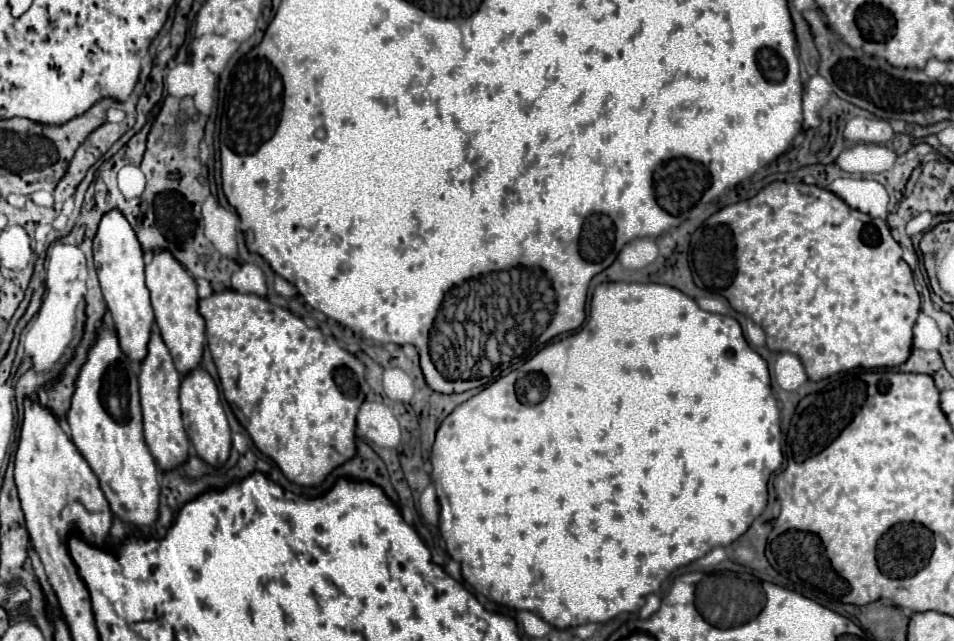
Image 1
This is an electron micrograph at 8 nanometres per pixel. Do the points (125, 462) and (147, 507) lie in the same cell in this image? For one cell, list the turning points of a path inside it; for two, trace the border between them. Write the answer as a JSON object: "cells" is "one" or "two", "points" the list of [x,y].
{"cells":"one","points":[[133,484],[142,503]]}

